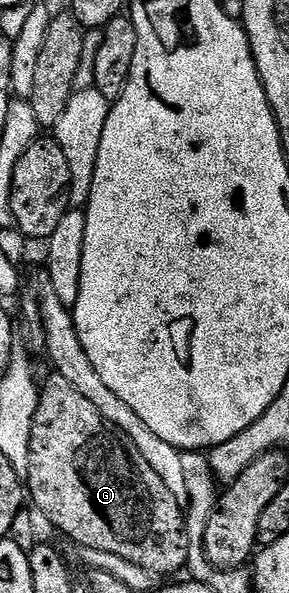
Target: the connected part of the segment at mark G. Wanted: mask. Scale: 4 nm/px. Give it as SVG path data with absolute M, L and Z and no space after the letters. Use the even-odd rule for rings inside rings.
M52 374L49 375L48 381L43 381L40 390L40 401L38 402L38 414L34 414L34 430L30 434L30 458L28 459L28 470L26 473L26 492L36 503L35 511L45 516L58 531L64 536L69 536L80 548L94 547L95 550L104 550L107 553L116 554L124 558L127 562L132 562L143 569L154 570L155 573L162 577L171 577L171 572L187 569L188 567L188 529L186 527L185 509L176 501L174 494L170 494L170 490L162 483L162 478L158 478L158 474L154 474L154 470L150 467L150 462L146 462L146 458L142 458L142 454L138 454L138 450L130 443L120 431L110 422L106 422L106 418L102 418L102 414L98 414L98 410L94 410L94 405L87 398L82 398L82 394L78 394L78 390L74 390L74 386L70 386L70 382L66 382L66 378Z

